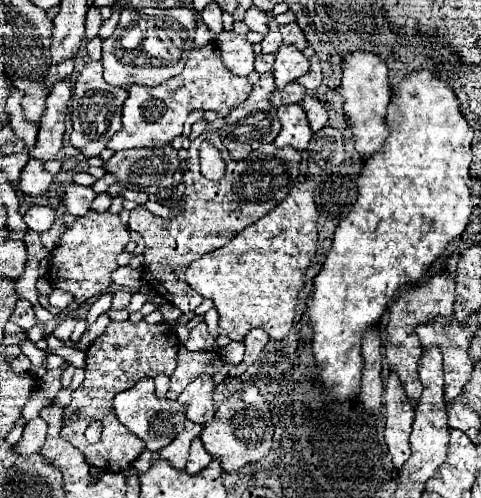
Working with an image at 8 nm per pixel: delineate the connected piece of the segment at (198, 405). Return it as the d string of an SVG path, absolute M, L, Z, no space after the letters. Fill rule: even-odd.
M198 376L192 380L186 390L180 394L180 402L186 404L186 418L198 424L206 424L214 418L214 406L212 406L212 392L214 382L212 376Z

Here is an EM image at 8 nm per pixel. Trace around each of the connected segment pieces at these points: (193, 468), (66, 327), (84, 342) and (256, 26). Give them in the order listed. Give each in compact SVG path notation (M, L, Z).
M200 438L192 440L192 448L190 448L190 456L188 456L188 464L186 464L186 472L188 474L196 474L200 472L202 468L206 468L210 464L212 456L206 452L204 444Z
M70 316L70 318L66 318L62 324L58 324L56 328L54 328L54 336L56 338L60 338L60 340L68 340L70 338L70 334L72 334L72 330L74 330L74 326L76 326L76 322L78 322L78 318L76 316Z
M106 314L98 316L98 320L96 320L94 324L90 324L90 326L88 326L88 330L82 334L82 338L74 344L73 348L78 351L85 351L86 348L88 348L90 344L92 344L92 342L102 334L102 332L104 332L104 330L106 330L106 326L108 326L108 324L110 324L110 320L108 320L108 316L106 316Z
M256 6L248 8L248 12L244 16L244 22L246 22L246 26L250 30L254 30L254 32L258 32L262 36L268 32L268 14L264 14L262 10L258 10Z

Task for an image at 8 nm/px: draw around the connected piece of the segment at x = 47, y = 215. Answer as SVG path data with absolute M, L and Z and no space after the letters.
M32 206L22 218L24 218L28 230L44 232L44 230L48 230L54 224L56 212L52 208L48 208L48 206Z

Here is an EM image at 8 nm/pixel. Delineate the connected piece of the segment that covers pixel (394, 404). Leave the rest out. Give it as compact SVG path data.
M390 374L386 390L384 390L384 406L386 406L386 444L392 454L394 470L400 472L402 464L410 456L408 436L412 434L414 406L406 398L406 392L396 374Z

